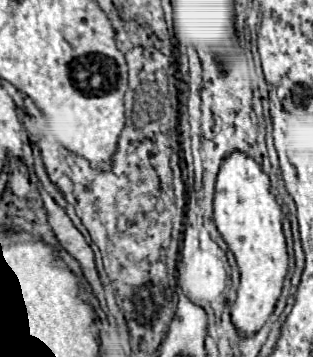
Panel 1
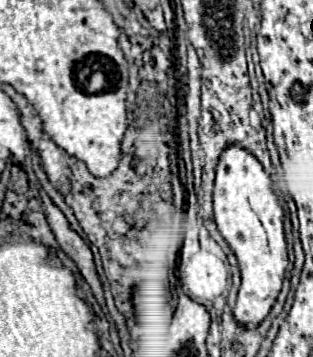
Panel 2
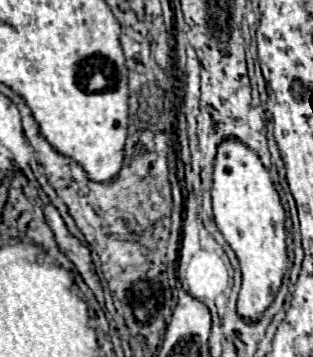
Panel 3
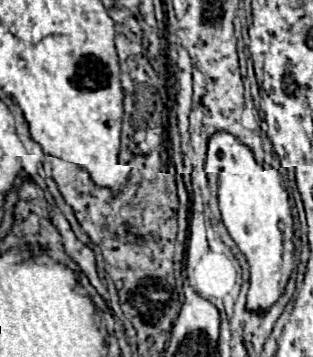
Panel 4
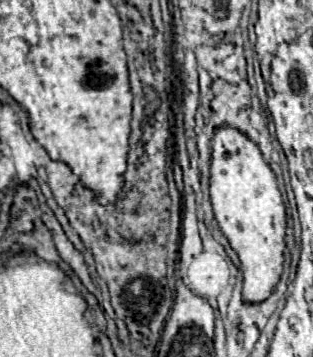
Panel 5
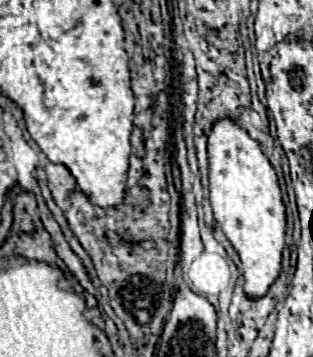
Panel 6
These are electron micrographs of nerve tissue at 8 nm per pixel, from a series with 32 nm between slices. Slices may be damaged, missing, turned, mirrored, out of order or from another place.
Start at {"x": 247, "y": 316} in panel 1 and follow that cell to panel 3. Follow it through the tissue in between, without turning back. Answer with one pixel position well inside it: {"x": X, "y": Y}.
{"x": 248, "y": 212}

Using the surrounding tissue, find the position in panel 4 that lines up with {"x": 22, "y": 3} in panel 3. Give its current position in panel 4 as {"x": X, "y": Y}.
{"x": 15, "y": 2}

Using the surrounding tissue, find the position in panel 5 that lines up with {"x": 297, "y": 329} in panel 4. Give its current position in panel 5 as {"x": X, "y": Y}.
{"x": 290, "y": 328}

